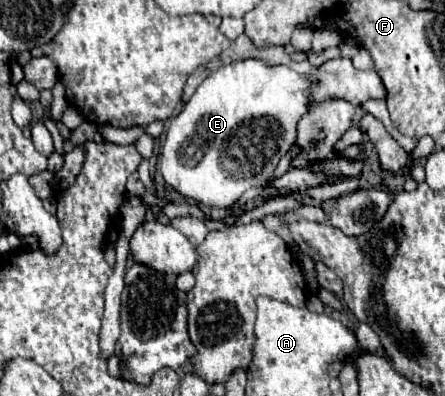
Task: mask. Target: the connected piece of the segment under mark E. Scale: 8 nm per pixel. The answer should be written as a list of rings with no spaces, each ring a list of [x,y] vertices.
[[[258,59],[236,61],[210,73],[194,91],[180,115],[170,121],[160,157],[164,181],[188,199],[206,207],[230,207],[244,191],[272,177],[276,163],[296,141],[296,123],[308,111],[310,83],[286,65],[266,65]]]

